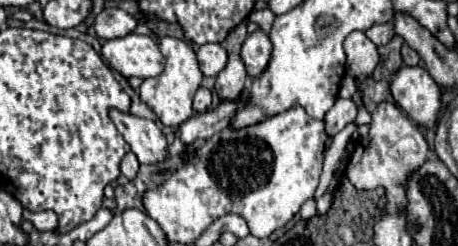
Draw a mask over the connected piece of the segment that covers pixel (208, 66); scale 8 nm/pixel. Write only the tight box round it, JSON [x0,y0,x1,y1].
[197,43,227,77]

